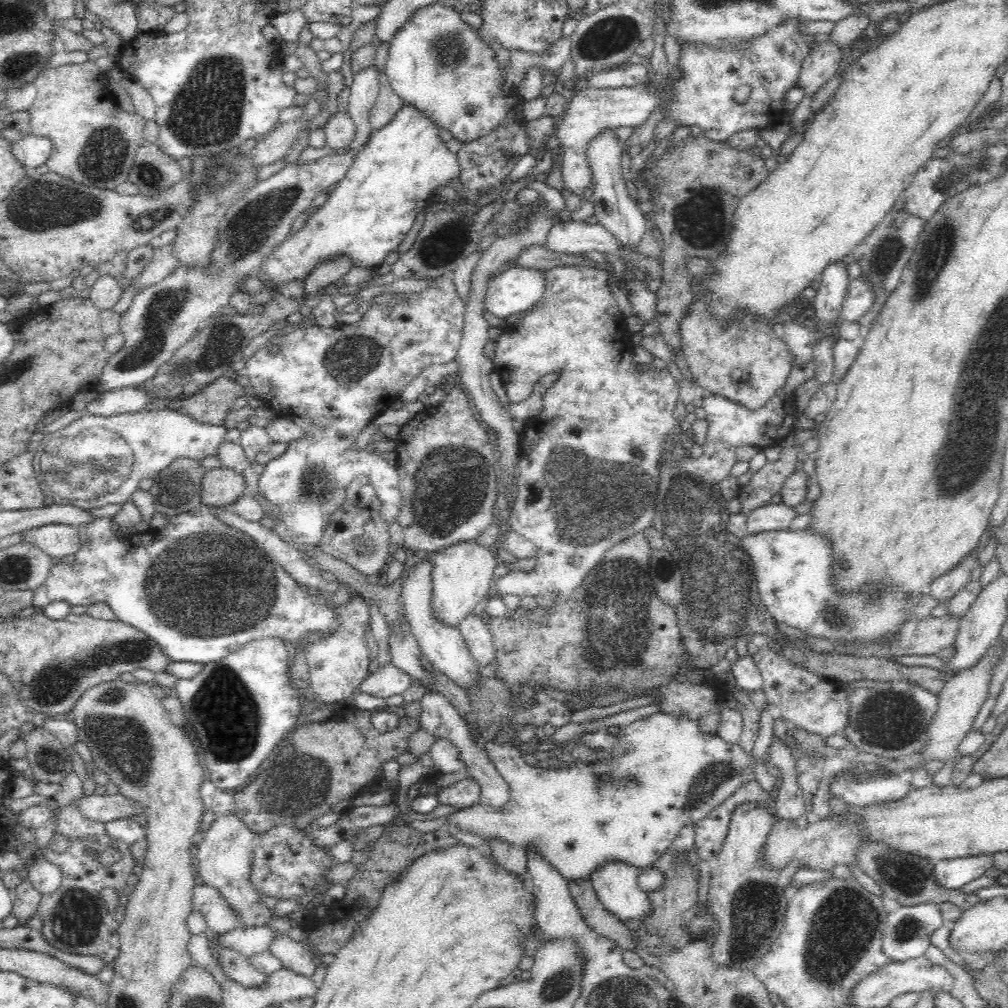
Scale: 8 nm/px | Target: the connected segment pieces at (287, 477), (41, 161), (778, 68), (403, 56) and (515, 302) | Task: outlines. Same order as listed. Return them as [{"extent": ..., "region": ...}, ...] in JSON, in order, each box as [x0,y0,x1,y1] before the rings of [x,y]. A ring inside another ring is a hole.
[{"extent":[239,274,465,545],"region":[[[451,274],[443,275],[438,278],[436,282],[432,283],[426,290],[420,293],[410,293],[409,301],[404,301],[401,305],[396,305],[391,309],[384,309],[384,307],[374,307],[373,309],[368,309],[362,318],[354,322],[353,324],[336,324],[333,327],[321,327],[320,325],[310,325],[305,327],[300,327],[297,331],[293,332],[280,332],[269,338],[268,344],[274,343],[278,344],[278,354],[269,355],[267,353],[267,344],[260,346],[256,349],[254,354],[249,358],[244,359],[244,363],[239,367],[239,373],[241,379],[245,380],[254,394],[274,415],[281,420],[291,420],[296,423],[300,429],[302,429],[302,436],[296,438],[296,440],[290,440],[286,443],[286,448],[280,456],[272,458],[264,465],[264,470],[259,474],[258,478],[258,488],[259,492],[266,498],[270,500],[272,504],[276,504],[280,508],[282,521],[286,526],[287,532],[290,534],[289,538],[292,542],[298,542],[298,544],[316,544],[318,545],[322,535],[324,534],[326,525],[331,521],[331,516],[333,512],[336,512],[346,500],[346,487],[357,477],[366,476],[370,479],[370,484],[374,487],[376,496],[381,502],[380,504],[380,516],[388,524],[397,522],[399,517],[399,512],[401,509],[401,492],[400,477],[397,467],[390,466],[386,463],[382,454],[373,452],[372,449],[366,448],[355,448],[355,442],[357,438],[361,435],[361,432],[368,427],[374,420],[387,409],[391,408],[393,402],[398,399],[401,393],[404,391],[406,385],[422,372],[427,366],[432,366],[433,364],[446,364],[446,362],[454,361],[457,355],[458,347],[461,343],[461,338],[463,335],[463,324],[464,324],[464,311],[465,304],[462,299],[458,297],[456,289],[454,289],[454,283]]]},{"extent":[12,134,54,171],"region":[[[24,134],[13,143],[12,154],[26,170],[33,171],[46,164],[54,154],[54,144],[47,137]]]},{"extent":[668,21,816,141],"region":[[[786,21],[737,49],[730,49],[730,47],[712,49],[706,45],[682,43],[679,58],[679,66],[682,69],[681,79],[676,68],[669,65],[674,78],[674,100],[668,109],[668,118],[675,120],[679,126],[693,124],[700,126],[704,137],[712,141],[726,141],[736,132],[747,129],[759,130],[777,124],[786,116],[783,108],[784,95],[797,85],[802,60],[808,56],[814,40],[816,40],[815,35],[801,36],[798,33],[798,21]],[[742,84],[747,84],[752,90],[746,102],[738,103],[734,101],[734,92]]]},{"extent":[383,3,525,141],"region":[[[439,3],[416,8],[388,42],[388,58],[383,72],[389,78],[394,92],[421,110],[438,127],[450,130],[458,141],[474,141],[489,134],[499,124],[517,118],[524,121],[522,105],[525,102],[515,89],[500,89],[504,70],[498,69],[494,51],[478,37],[476,29],[460,19],[453,7]]]},{"extent":[484,265,546,319],"region":[[[514,265],[502,270],[487,284],[484,294],[487,312],[504,319],[528,310],[542,298],[545,278],[546,271],[542,269]]]}]

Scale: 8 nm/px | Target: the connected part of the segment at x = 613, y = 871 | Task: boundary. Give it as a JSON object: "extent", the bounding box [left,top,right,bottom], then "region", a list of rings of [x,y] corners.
{"extent":[590,860,653,920],"region":[[[604,860],[590,872],[598,901],[620,920],[636,920],[650,912],[653,906],[640,889],[638,876],[641,869],[619,860]]]}

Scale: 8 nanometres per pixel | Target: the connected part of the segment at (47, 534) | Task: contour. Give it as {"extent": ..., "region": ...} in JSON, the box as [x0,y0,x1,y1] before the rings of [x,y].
{"extent":[24,524,82,558],"region":[[[45,524],[32,529],[24,542],[35,544],[51,557],[64,558],[78,552],[82,542],[78,537],[77,527],[71,524]]]}

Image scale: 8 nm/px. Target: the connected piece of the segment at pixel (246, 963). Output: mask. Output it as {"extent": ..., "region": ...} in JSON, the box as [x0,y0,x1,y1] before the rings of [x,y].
{"extent":[213,934,267,986],"region":[[[213,934],[213,948],[215,949],[214,960],[228,978],[239,982],[242,986],[260,986],[266,982],[267,976],[255,969],[247,956],[240,954],[233,948],[220,946],[219,936]]]}

